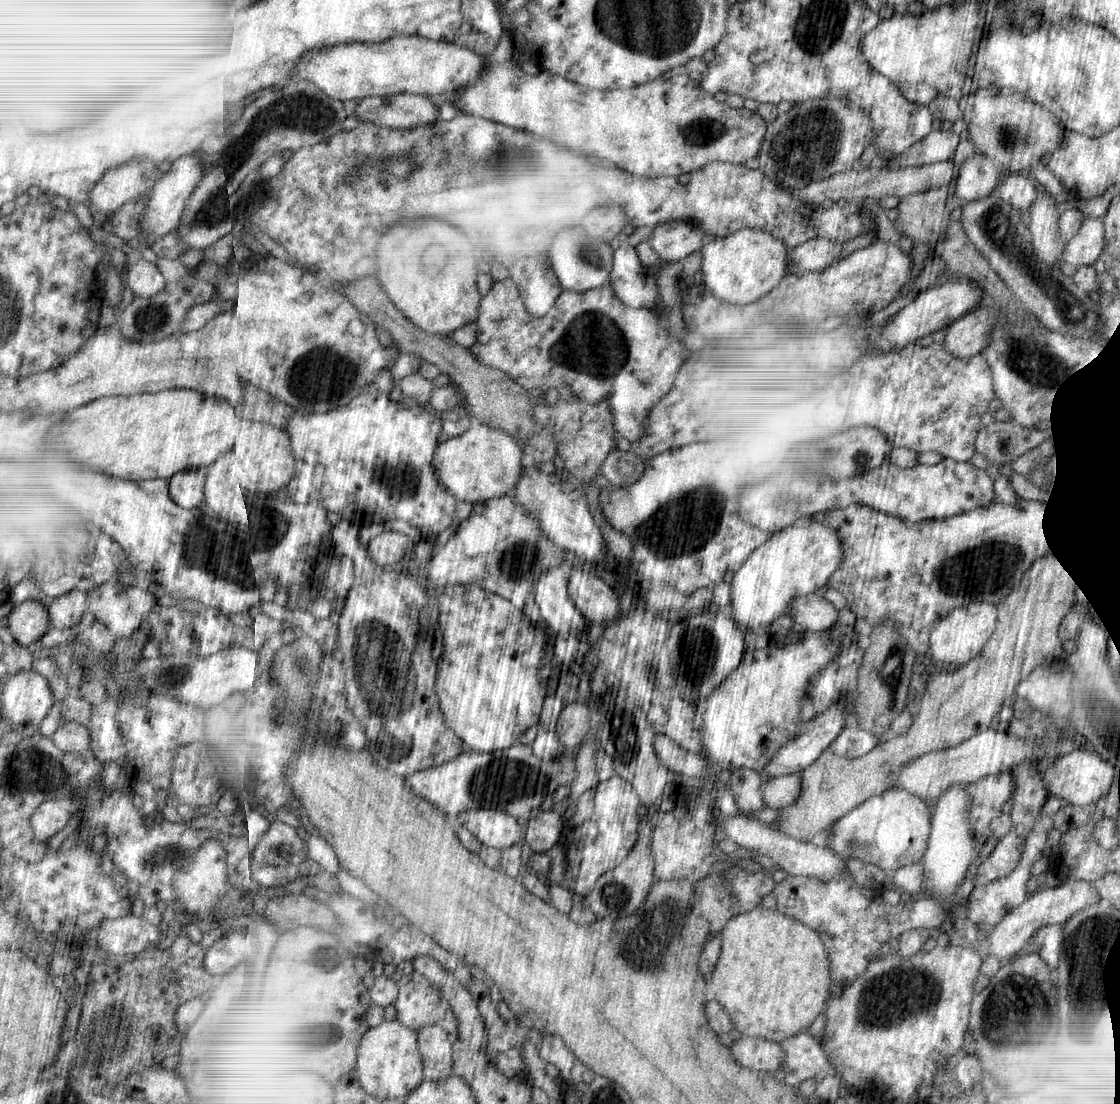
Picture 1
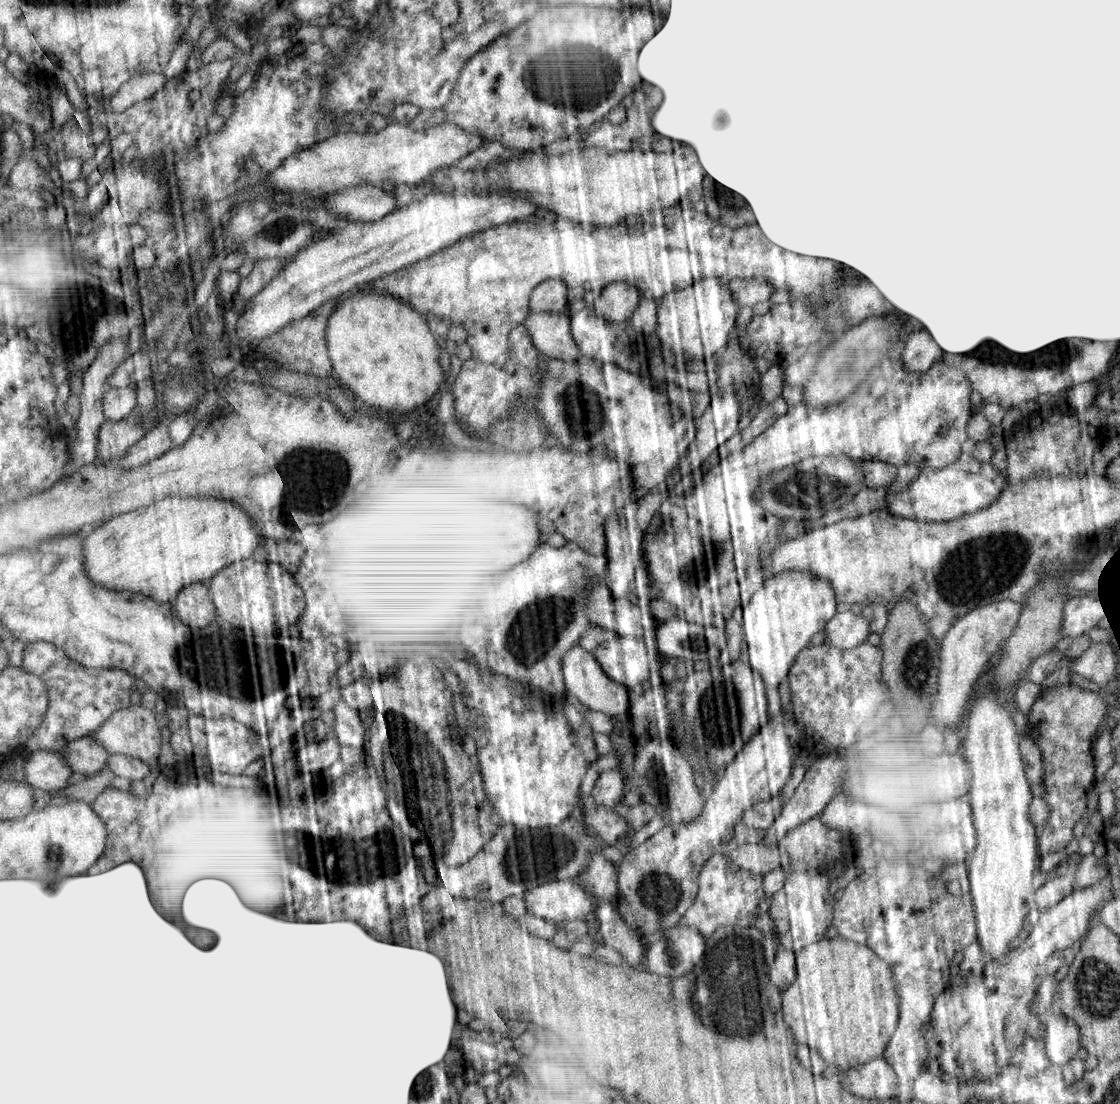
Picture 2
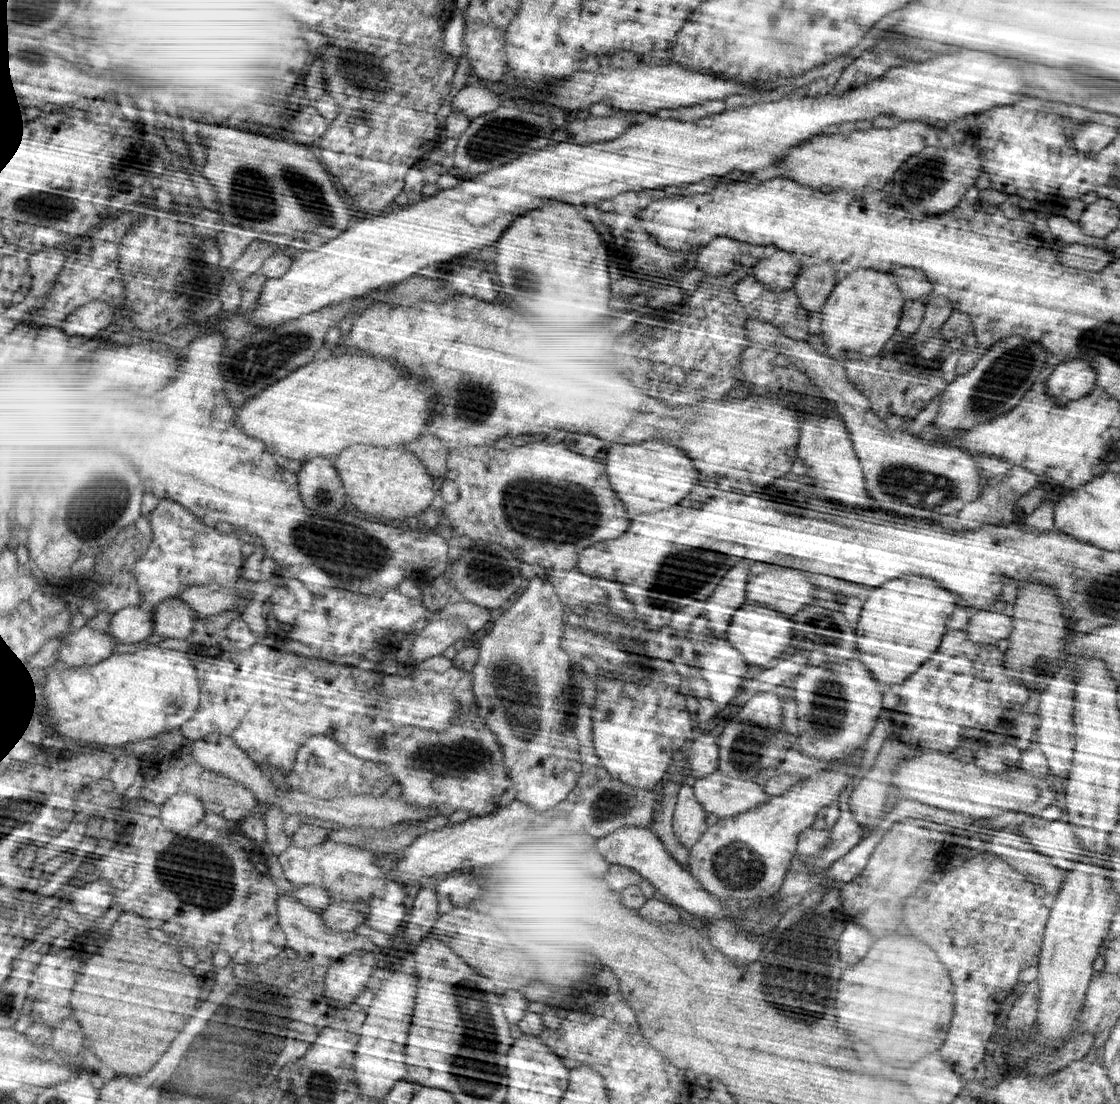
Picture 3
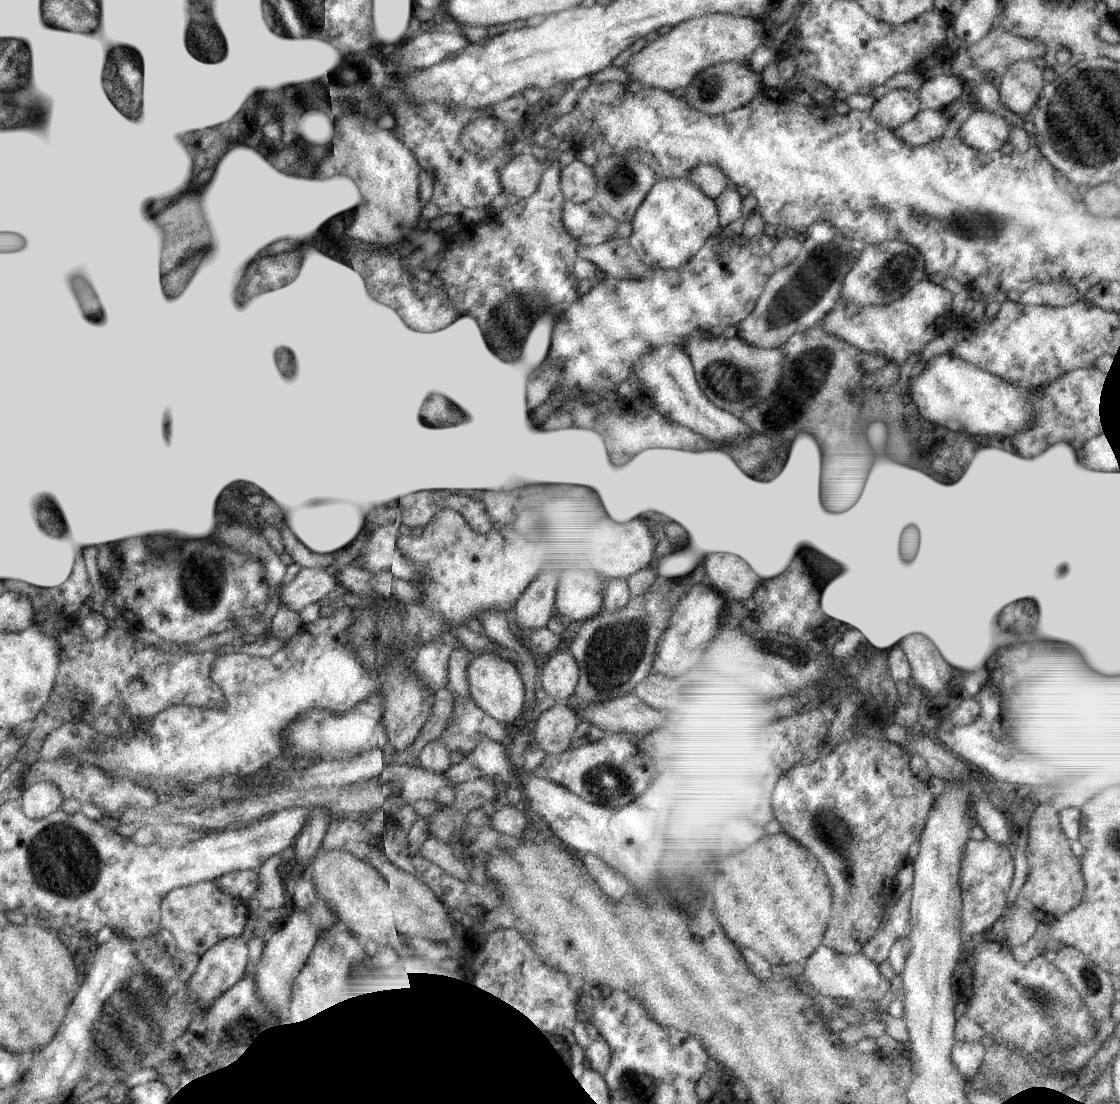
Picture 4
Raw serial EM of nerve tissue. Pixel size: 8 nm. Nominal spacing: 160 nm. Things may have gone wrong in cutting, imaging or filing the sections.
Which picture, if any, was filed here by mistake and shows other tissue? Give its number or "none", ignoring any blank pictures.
none

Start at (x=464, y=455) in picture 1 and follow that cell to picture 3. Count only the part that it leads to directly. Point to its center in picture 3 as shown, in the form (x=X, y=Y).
(x=653, y=475)

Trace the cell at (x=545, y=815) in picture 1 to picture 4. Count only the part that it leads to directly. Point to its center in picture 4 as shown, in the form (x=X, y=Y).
(x=554, y=731)

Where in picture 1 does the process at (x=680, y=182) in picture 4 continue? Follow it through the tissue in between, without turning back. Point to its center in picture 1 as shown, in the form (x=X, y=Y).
(x=746, y=266)

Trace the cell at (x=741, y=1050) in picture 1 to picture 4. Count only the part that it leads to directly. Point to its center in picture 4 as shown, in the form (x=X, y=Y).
(x=833, y=975)

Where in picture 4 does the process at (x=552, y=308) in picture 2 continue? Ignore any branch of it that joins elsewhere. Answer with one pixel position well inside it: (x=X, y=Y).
(x=520, y=178)

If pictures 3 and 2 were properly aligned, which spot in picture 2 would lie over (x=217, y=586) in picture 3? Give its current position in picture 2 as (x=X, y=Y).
(x=106, y=724)

